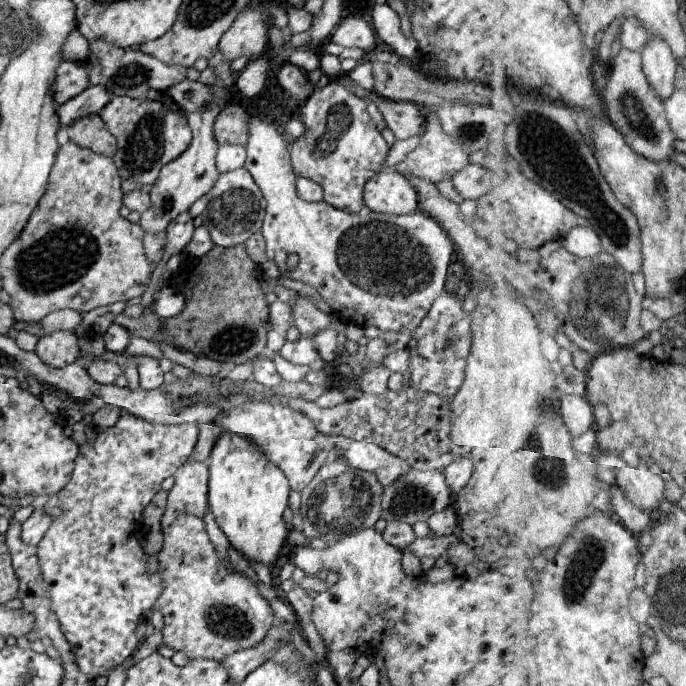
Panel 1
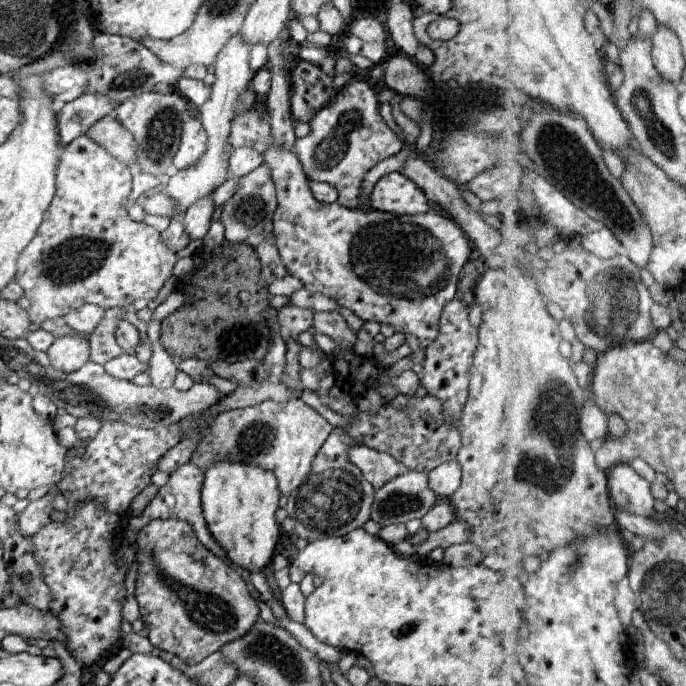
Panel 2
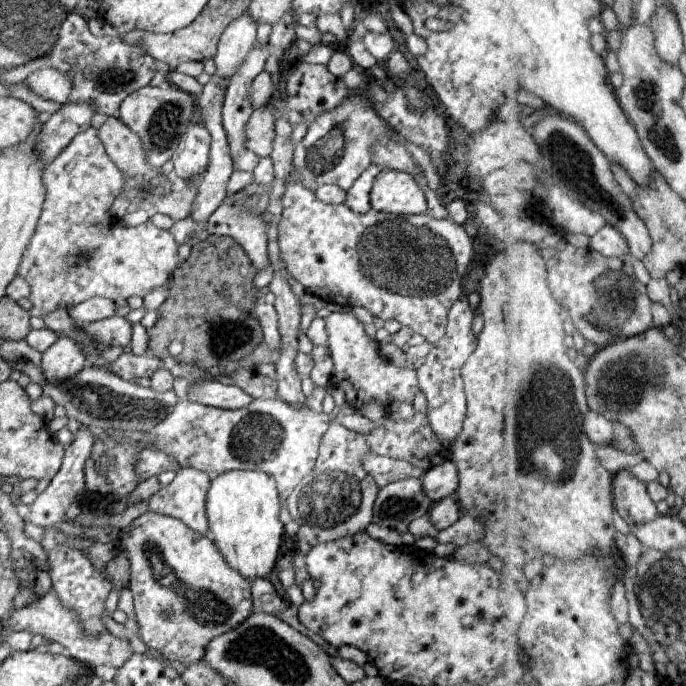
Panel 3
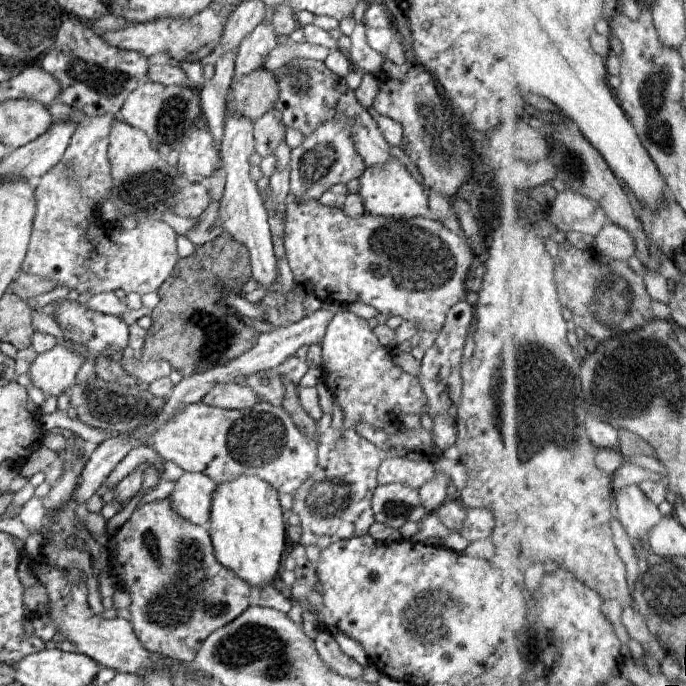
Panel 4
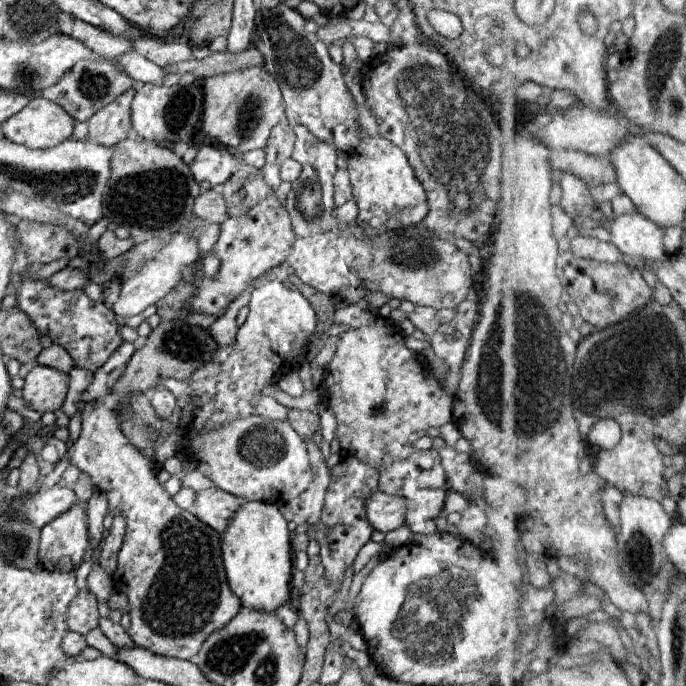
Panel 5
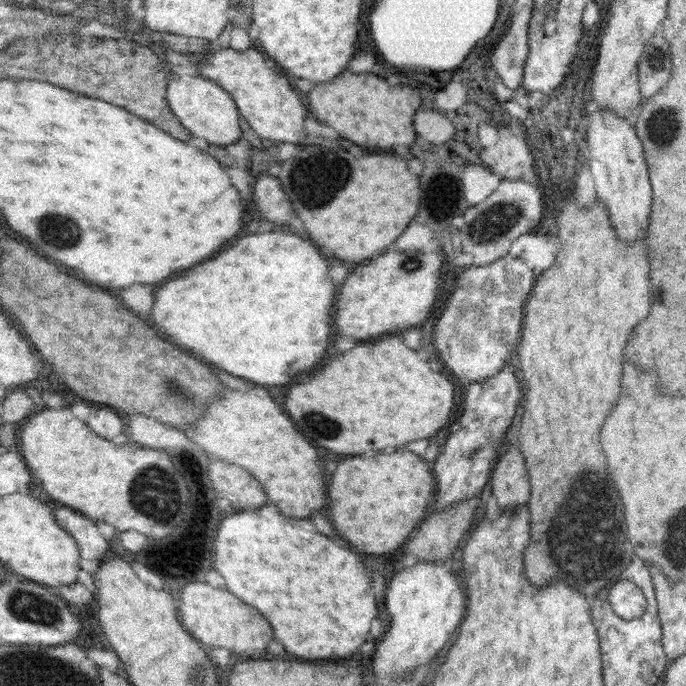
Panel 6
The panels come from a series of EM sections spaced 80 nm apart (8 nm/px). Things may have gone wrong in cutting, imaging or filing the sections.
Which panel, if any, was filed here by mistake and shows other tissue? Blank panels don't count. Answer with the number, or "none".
6

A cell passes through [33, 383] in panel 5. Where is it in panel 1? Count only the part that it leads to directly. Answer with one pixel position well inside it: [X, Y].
[59, 349]

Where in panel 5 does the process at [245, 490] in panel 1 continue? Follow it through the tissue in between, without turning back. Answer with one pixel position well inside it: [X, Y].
[256, 546]

